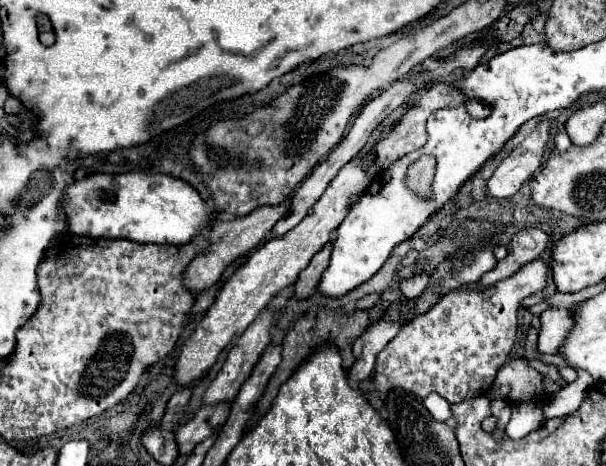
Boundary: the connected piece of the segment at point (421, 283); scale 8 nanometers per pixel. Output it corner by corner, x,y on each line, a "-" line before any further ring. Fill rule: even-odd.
419,271
419,273
415,273
411,279
401,281
401,287
399,287
399,289
401,289
401,293
403,293
407,299
415,299
417,295
423,293
427,281
429,281
429,273
427,273
427,271

